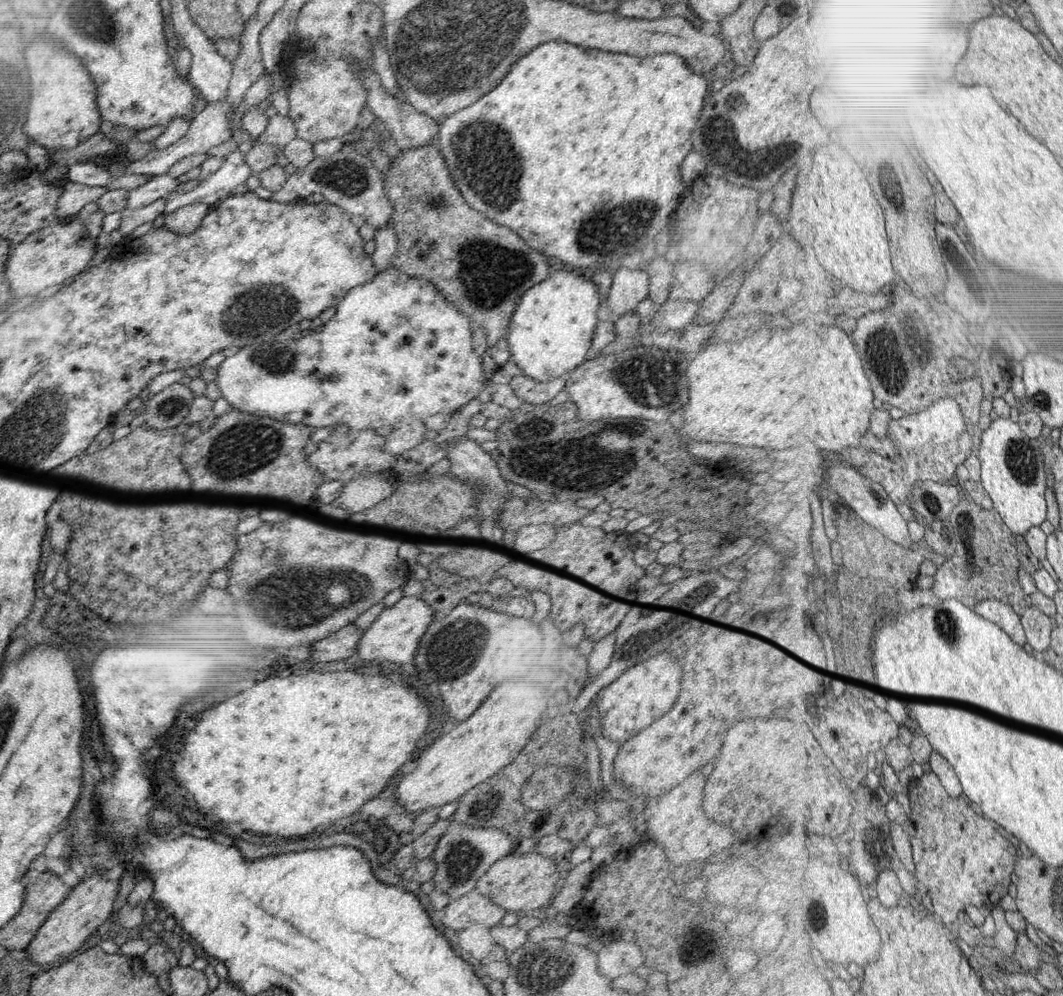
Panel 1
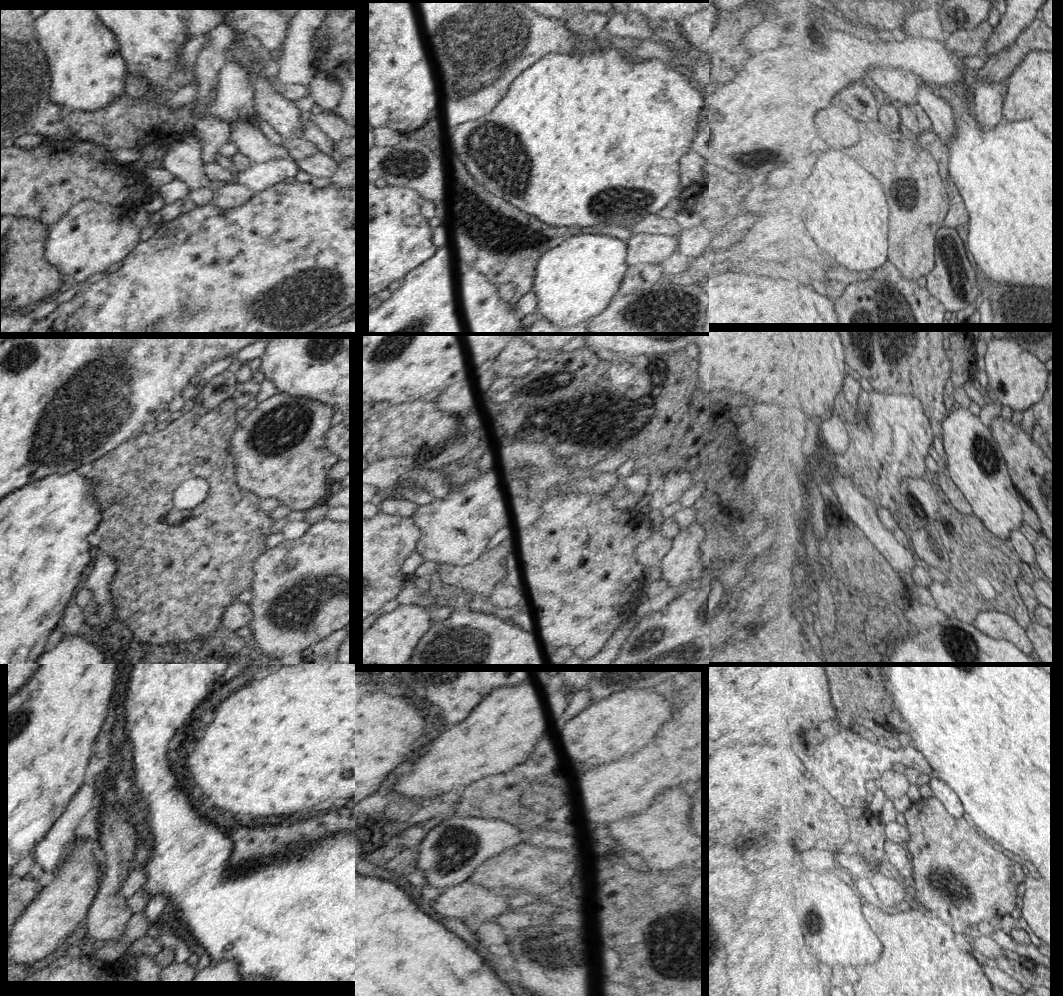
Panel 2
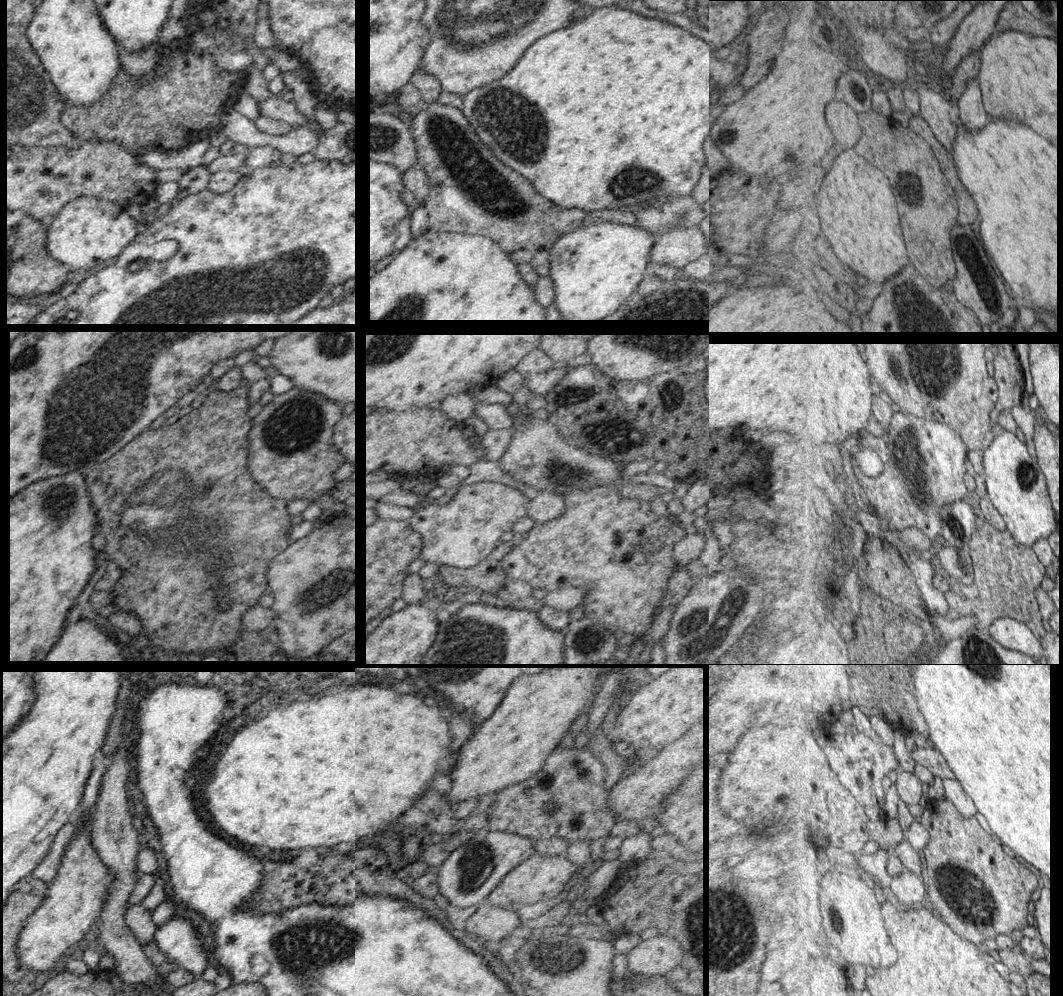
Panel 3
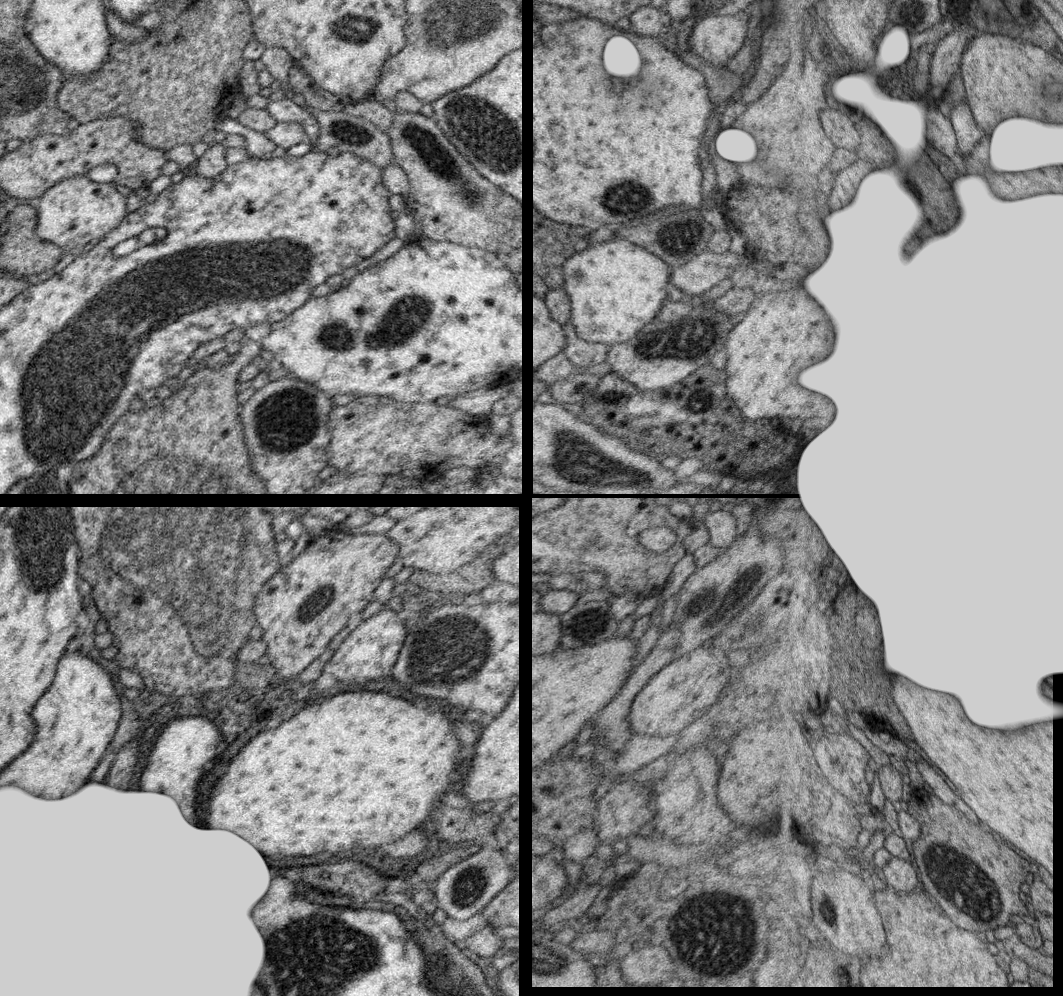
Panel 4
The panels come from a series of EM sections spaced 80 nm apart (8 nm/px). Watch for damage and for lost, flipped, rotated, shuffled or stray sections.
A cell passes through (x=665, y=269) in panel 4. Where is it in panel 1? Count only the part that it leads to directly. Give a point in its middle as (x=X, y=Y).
(x=552, y=329)

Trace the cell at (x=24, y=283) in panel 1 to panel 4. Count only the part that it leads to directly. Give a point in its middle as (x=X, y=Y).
(x=75, y=212)

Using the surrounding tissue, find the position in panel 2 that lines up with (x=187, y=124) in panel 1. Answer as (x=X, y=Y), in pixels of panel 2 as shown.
(x=214, y=111)

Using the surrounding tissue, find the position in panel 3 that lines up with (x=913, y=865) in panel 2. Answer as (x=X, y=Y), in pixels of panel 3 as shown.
(x=925, y=869)

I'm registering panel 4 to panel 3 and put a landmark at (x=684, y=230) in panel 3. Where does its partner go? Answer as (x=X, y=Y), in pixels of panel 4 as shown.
(x=683, y=255)

